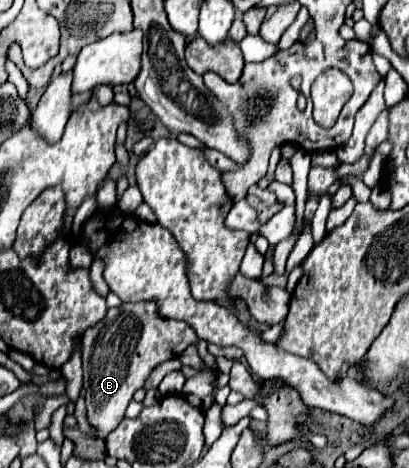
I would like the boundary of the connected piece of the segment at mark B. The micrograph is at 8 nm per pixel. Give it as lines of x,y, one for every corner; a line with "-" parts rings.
155,301
147,303
123,303
117,309
109,309
105,319
99,321
95,327
87,329
83,335
83,375
85,375
85,403
87,403
87,421
95,429
95,439
107,439
107,435
121,423
133,393
143,387
143,381
149,373
163,361
179,357
187,347
197,347
199,339
195,331
181,321
161,319
155,311

